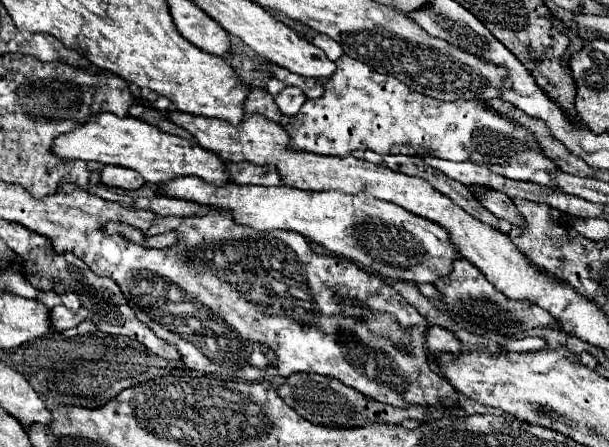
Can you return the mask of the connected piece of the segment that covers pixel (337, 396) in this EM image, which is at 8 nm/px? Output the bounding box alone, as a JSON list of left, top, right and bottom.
[277,373,427,427]

